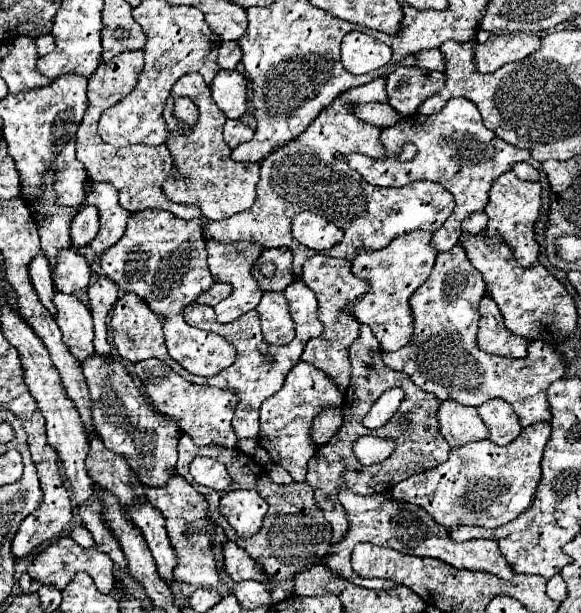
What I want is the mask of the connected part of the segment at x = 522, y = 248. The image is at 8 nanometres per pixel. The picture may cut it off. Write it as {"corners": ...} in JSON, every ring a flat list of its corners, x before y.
{"corners":[[513,172,501,174,489,192,489,204,485,206,485,214,489,216,487,224,487,234,489,236,501,236,509,242,509,246,515,252,515,258,521,266,535,264,539,258,539,246,535,242,535,222,539,218,539,208,541,208,541,186,539,182,527,182,517,178]]}

